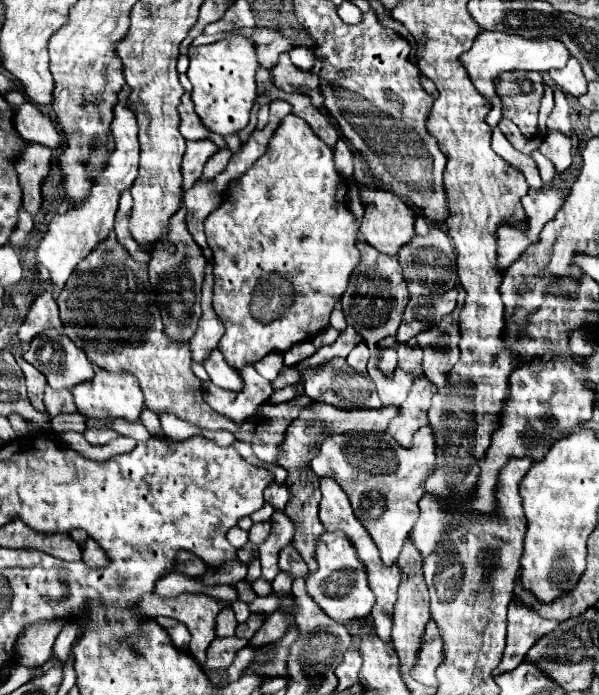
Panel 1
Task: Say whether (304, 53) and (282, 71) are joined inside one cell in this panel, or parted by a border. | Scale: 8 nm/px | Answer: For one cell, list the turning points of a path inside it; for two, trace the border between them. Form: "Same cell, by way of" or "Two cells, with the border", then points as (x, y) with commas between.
Two cells, with the border (289, 53), (291, 62), (293, 62), (293, 64), (297, 68), (299, 68), (299, 70), (302, 70), (303, 72), (311, 71)

